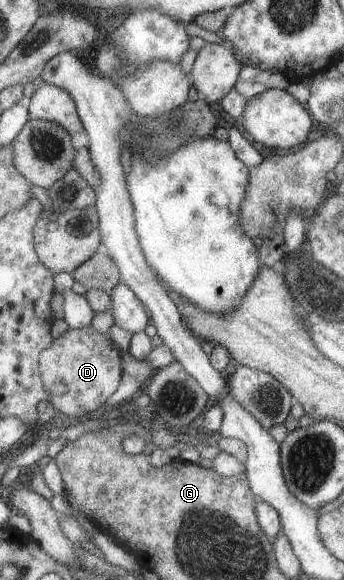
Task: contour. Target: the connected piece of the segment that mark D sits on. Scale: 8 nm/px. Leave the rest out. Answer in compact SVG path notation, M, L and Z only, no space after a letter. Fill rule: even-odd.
M92 326L81 329L69 328L61 337L55 338L54 344L51 344L47 351L41 355L41 369L39 369L39 372L43 381L45 381L45 388L49 392L47 400L53 404L57 416L65 419L65 421L69 421L71 417L79 419L83 415L97 411L117 391L121 377L121 353L115 349L109 335L97 335ZM56 381L67 383L68 391L65 395L53 393L52 385Z

